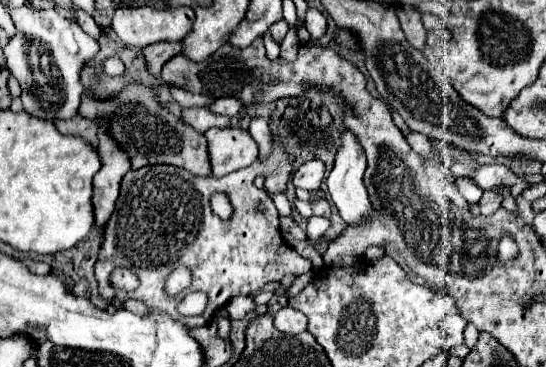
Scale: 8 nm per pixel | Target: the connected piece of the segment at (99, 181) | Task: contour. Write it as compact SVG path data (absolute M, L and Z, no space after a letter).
M98 128L98 154L102 160L102 168L94 176L94 226L104 228L114 212L114 204L120 192L120 180L130 170L130 160L126 158L126 152L122 152L116 142L106 134L106 128Z

